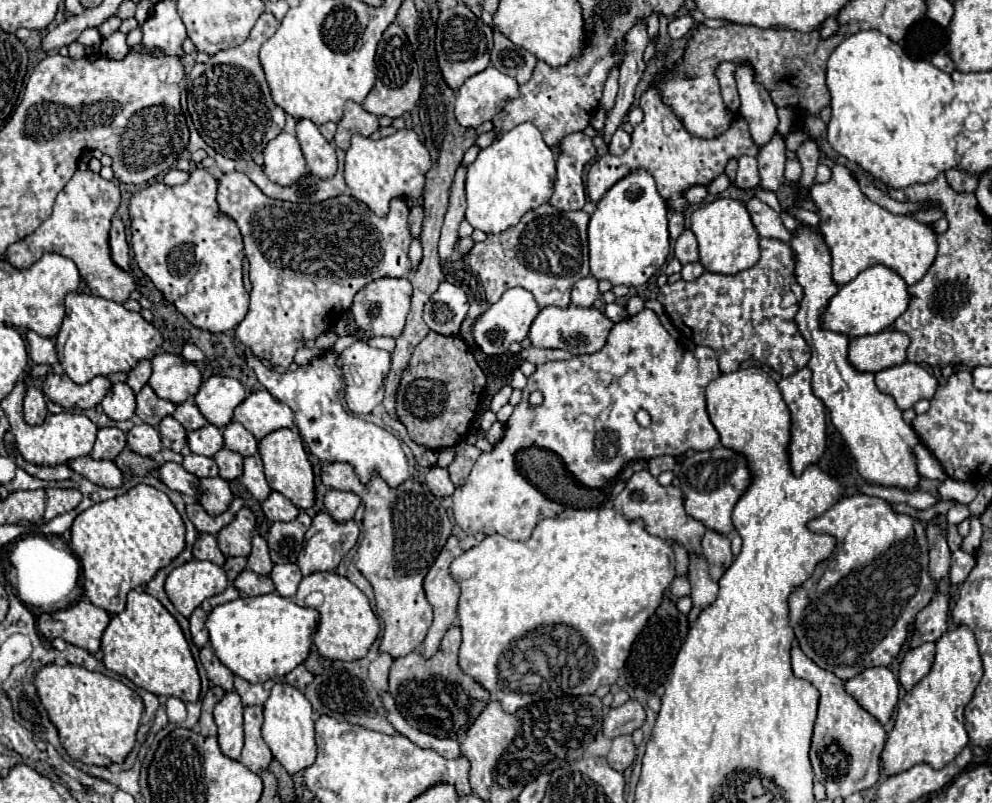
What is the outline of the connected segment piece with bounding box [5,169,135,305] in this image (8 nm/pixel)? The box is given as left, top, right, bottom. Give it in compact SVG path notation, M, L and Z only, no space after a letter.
M77 169L71 181L59 191L51 217L43 221L41 227L33 231L29 237L13 243L5 253L7 261L13 267L23 269L33 265L43 253L59 253L75 261L81 279L87 283L93 295L123 305L129 299L131 291L135 291L135 281L129 273L125 273L113 263L109 251L109 227L119 207L119 201L119 187L113 181L103 179L99 173L93 173L91 169Z

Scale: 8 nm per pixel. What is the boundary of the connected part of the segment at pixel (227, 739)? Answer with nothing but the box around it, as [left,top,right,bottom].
[213,691,243,761]

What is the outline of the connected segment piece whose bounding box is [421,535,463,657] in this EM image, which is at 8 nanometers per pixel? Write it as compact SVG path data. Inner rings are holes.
M451 535L443 551L439 553L437 561L429 569L423 581L425 597L433 607L433 625L429 627L429 633L423 641L421 653L423 657L433 657L439 649L439 643L447 629L455 623L457 617L457 601L459 601L459 585L451 579L449 565L455 557L459 557L463 551L457 543L457 539Z

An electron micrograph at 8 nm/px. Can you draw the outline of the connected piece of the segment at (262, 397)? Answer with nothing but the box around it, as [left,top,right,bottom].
[233,389,293,439]

